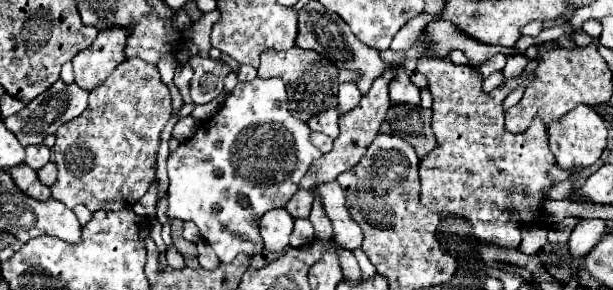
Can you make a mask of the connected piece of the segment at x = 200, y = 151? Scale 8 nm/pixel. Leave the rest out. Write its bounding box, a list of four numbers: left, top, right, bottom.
[167,78,321,264]

